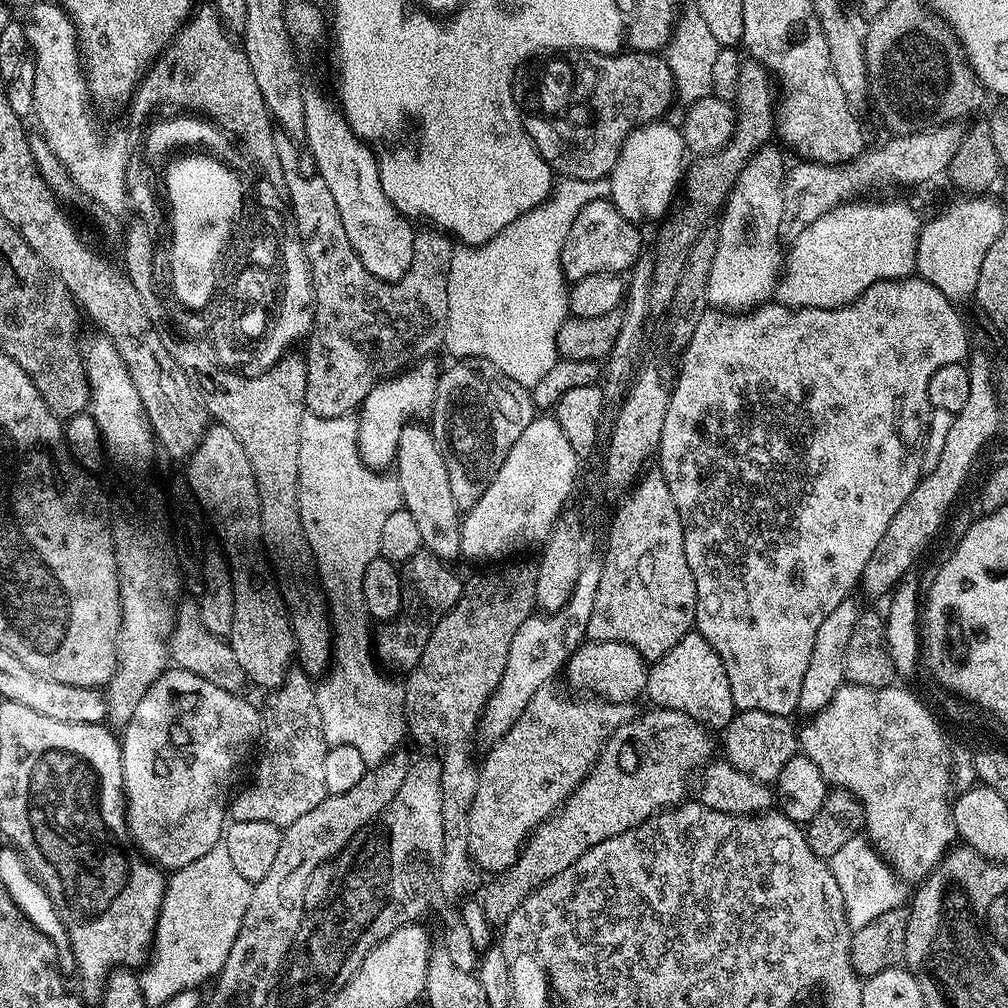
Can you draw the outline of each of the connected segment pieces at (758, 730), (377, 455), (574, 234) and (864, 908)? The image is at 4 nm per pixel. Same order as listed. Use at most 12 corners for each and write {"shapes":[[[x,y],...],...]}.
{"shapes":[[[737,711],[729,764],[771,785],[798,752],[787,716]],[[425,358],[365,391],[360,456],[395,465],[398,434],[431,409],[441,369]],[[611,199],[582,206],[562,246],[565,281],[627,273],[640,231]],[[863,835],[830,858],[849,929],[905,903]]]}

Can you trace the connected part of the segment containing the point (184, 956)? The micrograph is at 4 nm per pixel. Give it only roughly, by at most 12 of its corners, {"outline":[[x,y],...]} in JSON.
{"outline":[[222,846],[167,877],[138,976],[163,1005],[219,976],[253,885]]}

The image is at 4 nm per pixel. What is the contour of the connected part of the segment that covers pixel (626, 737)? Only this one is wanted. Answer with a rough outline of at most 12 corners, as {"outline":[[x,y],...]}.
{"outline":[[655,706],[483,889],[503,926],[588,848],[685,803],[713,733]]}

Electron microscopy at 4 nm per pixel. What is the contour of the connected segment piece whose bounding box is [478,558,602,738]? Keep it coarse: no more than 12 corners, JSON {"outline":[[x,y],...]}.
{"outline":[[601,561],[581,566],[569,601],[533,614],[478,721],[499,738],[585,643]]}

